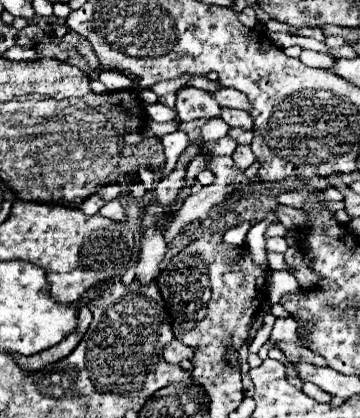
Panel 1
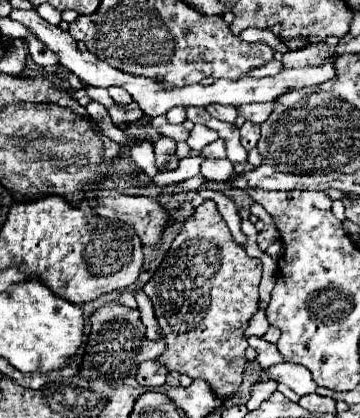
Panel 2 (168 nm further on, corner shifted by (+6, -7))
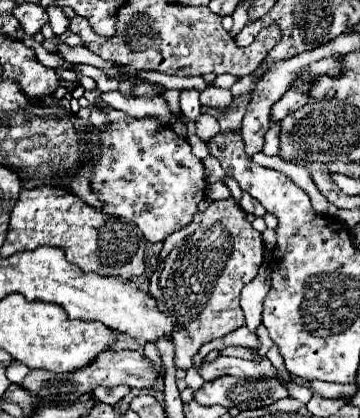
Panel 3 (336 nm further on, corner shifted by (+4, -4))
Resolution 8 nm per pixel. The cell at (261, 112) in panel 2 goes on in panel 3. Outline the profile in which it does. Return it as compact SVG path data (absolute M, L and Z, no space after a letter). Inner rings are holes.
M288 90L274 106L272 106L272 122L276 120L284 120L288 114L296 112L298 108L302 108L308 102L310 92L296 92L296 90Z

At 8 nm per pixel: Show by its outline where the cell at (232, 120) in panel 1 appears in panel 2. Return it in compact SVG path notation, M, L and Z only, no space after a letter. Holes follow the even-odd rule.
M208 105L206 111L220 119L220 121L228 121L228 123L234 123L236 121L236 109L234 107L224 107L224 105Z

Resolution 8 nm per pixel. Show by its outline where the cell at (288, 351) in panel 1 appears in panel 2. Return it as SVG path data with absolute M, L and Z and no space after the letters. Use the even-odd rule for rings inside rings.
M248 337L248 343L250 343L250 347L254 347L258 351L256 363L264 369L286 361L286 357L278 351L278 347L274 343L268 343L264 337Z

